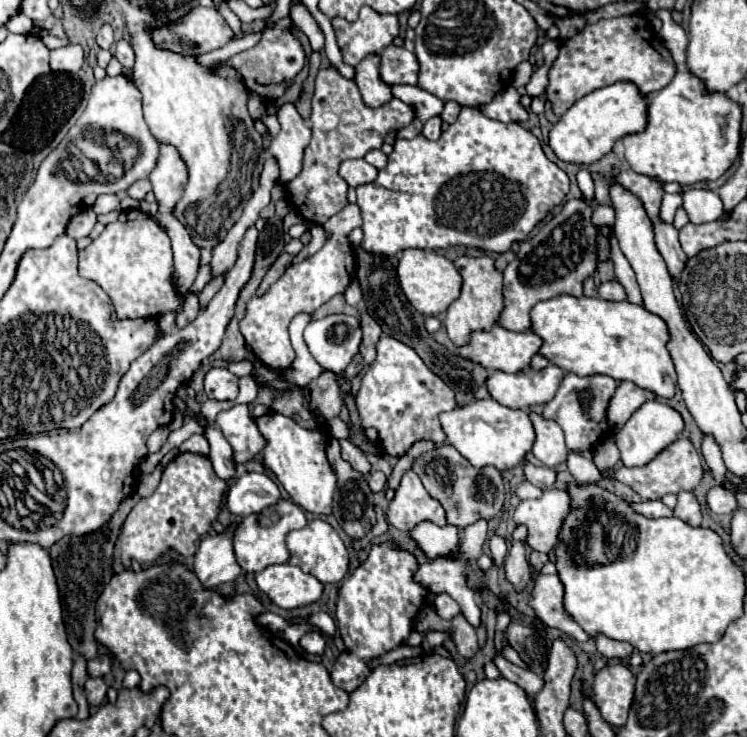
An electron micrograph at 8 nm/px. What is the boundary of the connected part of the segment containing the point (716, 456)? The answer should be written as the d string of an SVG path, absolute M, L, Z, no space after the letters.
M712 436L702 438L702 454L704 454L708 468L712 470L714 478L716 478L716 484L724 484L726 482L726 468L724 468L724 460L720 456L720 446L716 444L716 440L712 440Z

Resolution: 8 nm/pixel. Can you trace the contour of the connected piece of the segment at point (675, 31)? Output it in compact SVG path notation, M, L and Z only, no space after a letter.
M658 10L656 16L658 16L658 18L662 20L662 24L664 24L662 30L660 30L662 42L672 50L672 54L674 54L674 58L676 58L678 62L684 62L684 58L686 58L686 46L688 46L688 36L686 36L682 24L676 24L676 22L672 20L672 16L670 16L668 10Z

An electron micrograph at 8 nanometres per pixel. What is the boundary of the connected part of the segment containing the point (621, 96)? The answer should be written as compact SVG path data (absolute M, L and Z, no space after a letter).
M616 82L580 98L552 128L548 144L554 154L568 164L590 166L608 154L616 140L626 134L642 132L646 128L646 100L632 82Z

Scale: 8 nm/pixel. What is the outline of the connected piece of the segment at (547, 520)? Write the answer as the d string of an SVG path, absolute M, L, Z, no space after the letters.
M544 490L540 498L520 500L512 520L514 526L526 526L526 544L532 550L550 554L556 546L558 530L570 512L570 496L562 490Z

